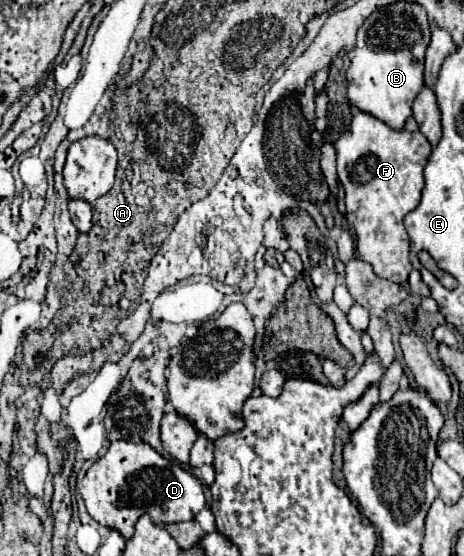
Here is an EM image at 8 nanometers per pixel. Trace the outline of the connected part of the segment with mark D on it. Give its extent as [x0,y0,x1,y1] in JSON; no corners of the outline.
[79,440,205,540]

